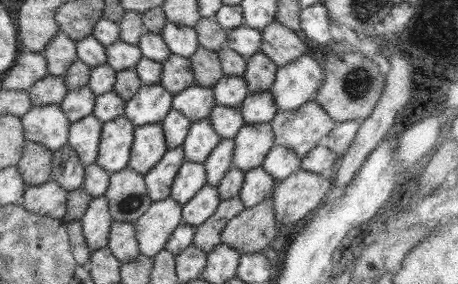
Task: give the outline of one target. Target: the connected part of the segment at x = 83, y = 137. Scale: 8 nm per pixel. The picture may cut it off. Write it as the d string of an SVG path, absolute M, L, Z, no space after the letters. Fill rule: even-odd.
M89 115L71 124L68 145L75 150L85 166L96 163L102 123L95 116Z

